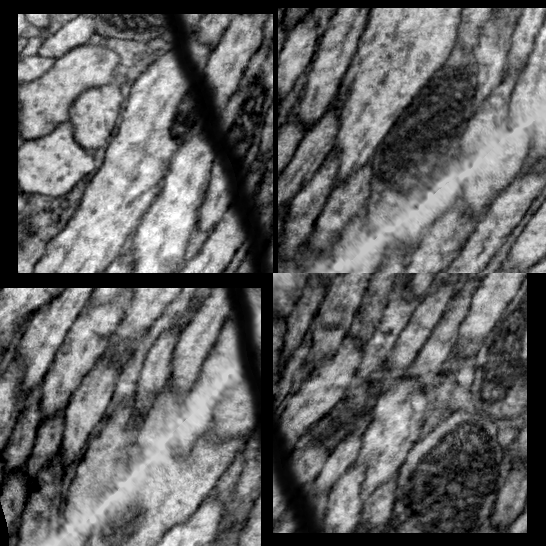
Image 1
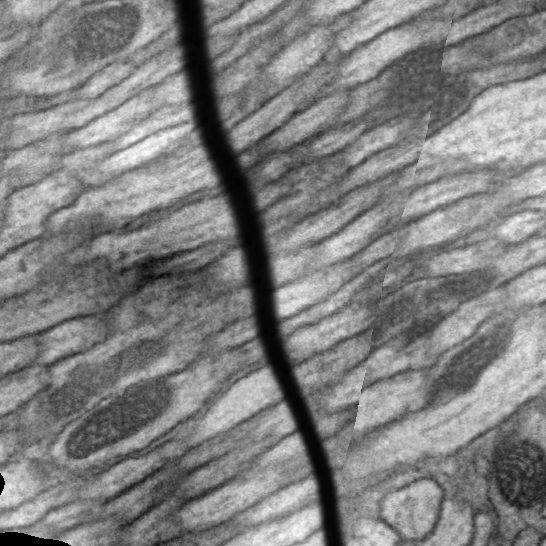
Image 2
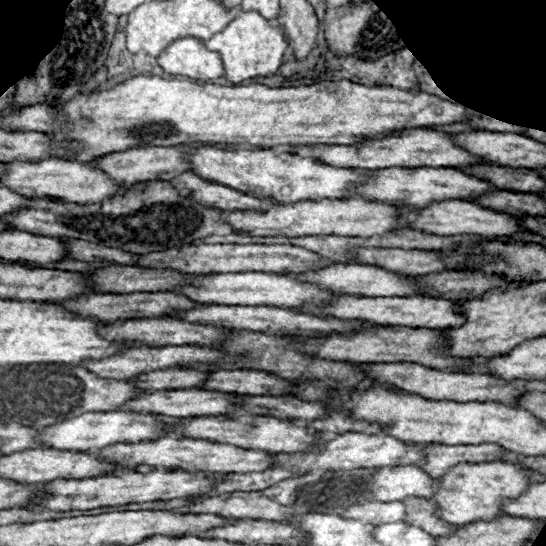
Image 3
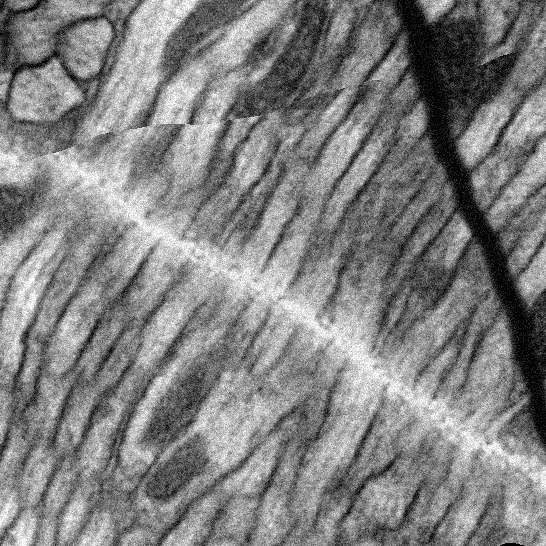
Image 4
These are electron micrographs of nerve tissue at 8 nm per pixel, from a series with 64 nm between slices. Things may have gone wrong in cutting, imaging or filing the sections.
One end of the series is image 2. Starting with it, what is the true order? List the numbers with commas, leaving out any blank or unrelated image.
2, 4, 1, 3

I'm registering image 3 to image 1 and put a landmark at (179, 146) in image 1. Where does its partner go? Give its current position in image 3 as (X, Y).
(185, 139)

